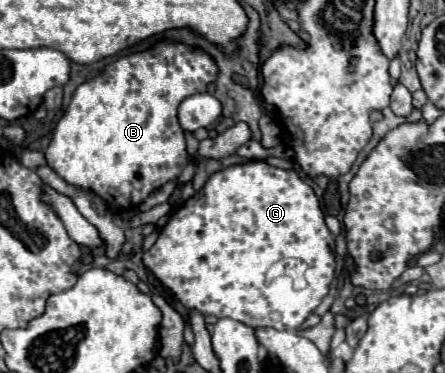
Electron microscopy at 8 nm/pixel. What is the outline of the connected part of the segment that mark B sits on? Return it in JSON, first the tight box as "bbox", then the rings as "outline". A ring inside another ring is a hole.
{"bbox":[45,42,217,210],"outline":[[[157,42],[149,52],[137,52],[111,62],[99,78],[93,78],[75,90],[73,100],[57,122],[53,140],[45,150],[47,166],[67,184],[81,190],[93,190],[111,210],[139,206],[149,194],[177,178],[185,168],[189,154],[177,120],[177,106],[183,98],[205,92],[215,76],[217,66],[207,54],[173,42]]]}

